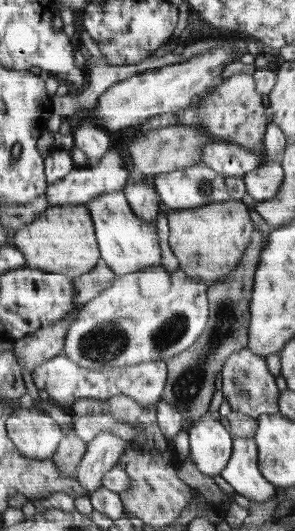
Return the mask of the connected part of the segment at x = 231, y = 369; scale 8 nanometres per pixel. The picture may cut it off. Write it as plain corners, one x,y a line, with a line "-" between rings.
247,347
233,353
225,362
222,369
222,395
232,407
232,411
239,411
256,419
260,415
271,415
277,411
277,389
273,383
270,370
266,366
265,358
251,351

